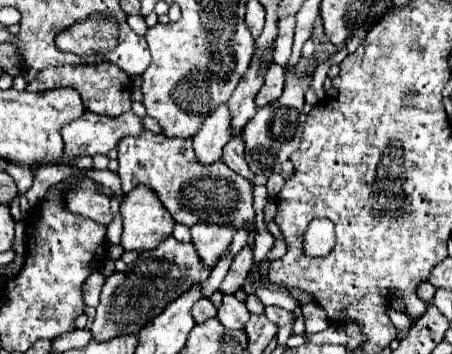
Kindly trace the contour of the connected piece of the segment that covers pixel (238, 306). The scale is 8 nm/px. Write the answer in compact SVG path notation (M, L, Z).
M224 296L216 318L226 328L242 328L246 324L246 320L250 318L250 312L248 312L246 304L242 300L238 300L236 296Z

